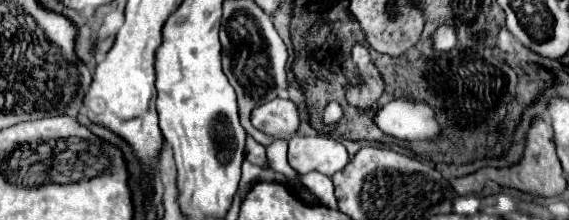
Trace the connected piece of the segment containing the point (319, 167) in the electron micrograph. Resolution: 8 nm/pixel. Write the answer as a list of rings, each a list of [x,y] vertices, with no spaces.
[[[301,137],[289,139],[289,165],[301,175],[319,171],[327,177],[343,169],[349,161],[345,147],[333,137]]]

